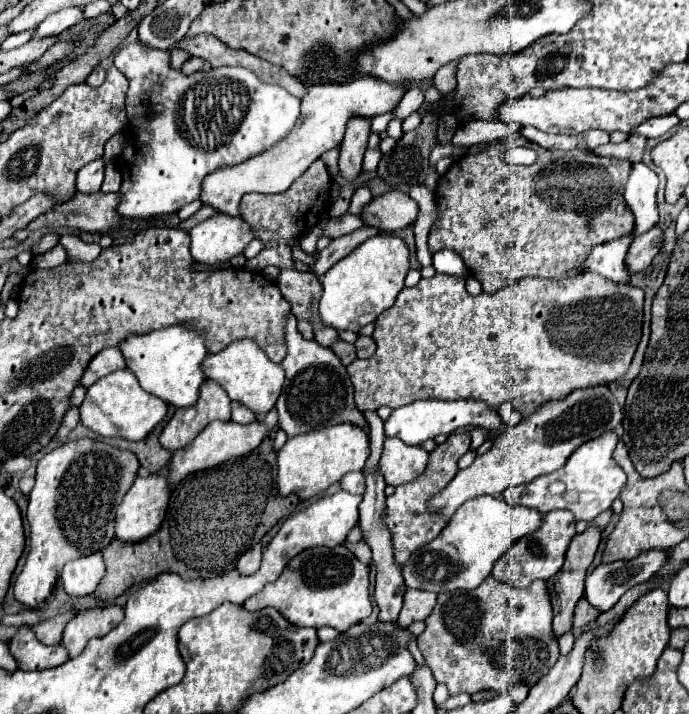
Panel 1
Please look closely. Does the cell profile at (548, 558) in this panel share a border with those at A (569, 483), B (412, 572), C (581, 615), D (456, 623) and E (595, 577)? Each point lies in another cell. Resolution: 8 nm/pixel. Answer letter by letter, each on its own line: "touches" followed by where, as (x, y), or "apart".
A: touches (562, 509)
B: touches (514, 543)
C: apart
D: touches (514, 586)
E: apart

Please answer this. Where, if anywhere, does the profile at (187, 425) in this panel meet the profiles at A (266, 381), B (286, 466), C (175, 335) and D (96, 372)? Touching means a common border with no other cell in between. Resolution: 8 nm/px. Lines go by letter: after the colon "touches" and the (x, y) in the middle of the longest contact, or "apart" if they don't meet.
A: touches (221, 386)
B: apart
C: touches (197, 397)
D: apart

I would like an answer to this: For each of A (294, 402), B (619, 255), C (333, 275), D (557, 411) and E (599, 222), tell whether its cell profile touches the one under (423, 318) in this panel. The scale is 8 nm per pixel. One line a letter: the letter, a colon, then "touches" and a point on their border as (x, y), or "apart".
A: touches (353, 391)
B: touches (606, 278)
C: touches (392, 304)
D: touches (564, 397)
E: touches (531, 277)

